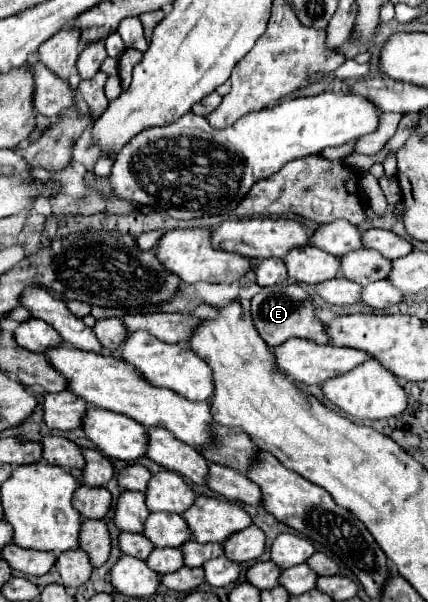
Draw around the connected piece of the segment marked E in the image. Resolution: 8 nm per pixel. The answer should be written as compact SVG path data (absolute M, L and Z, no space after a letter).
M278 285L266 287L252 299L252 319L260 337L270 345L282 345L292 337L308 337L316 343L328 343L330 337L324 329L324 323L314 315L312 297L300 285Z

